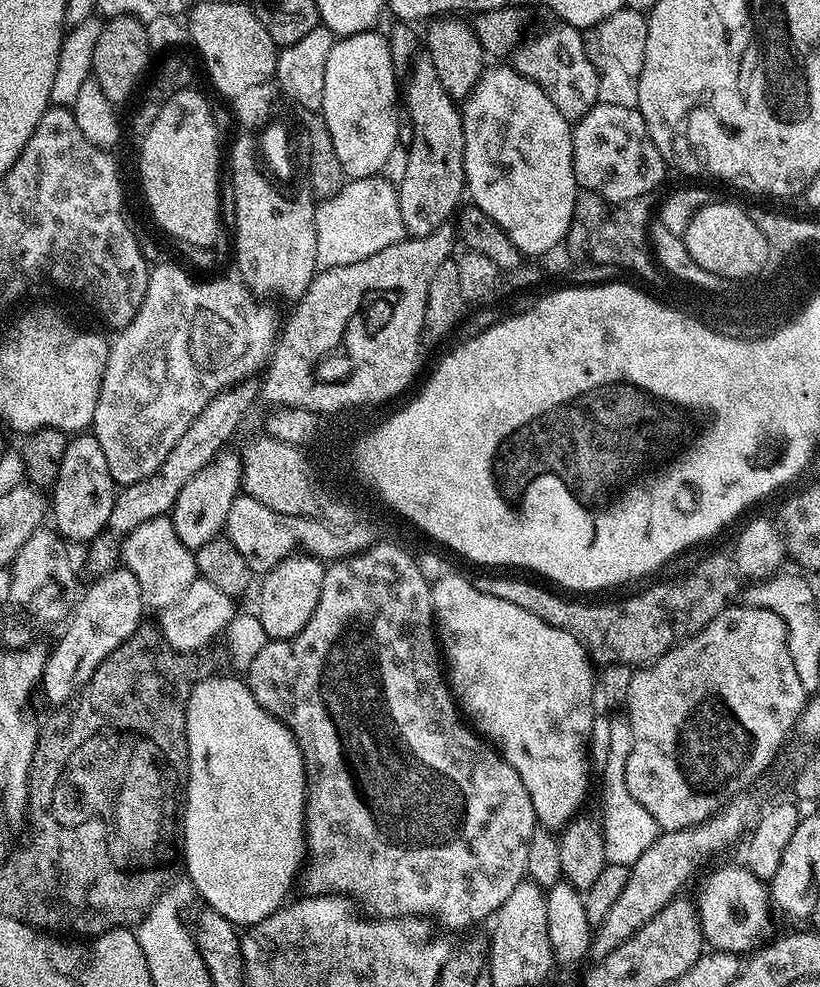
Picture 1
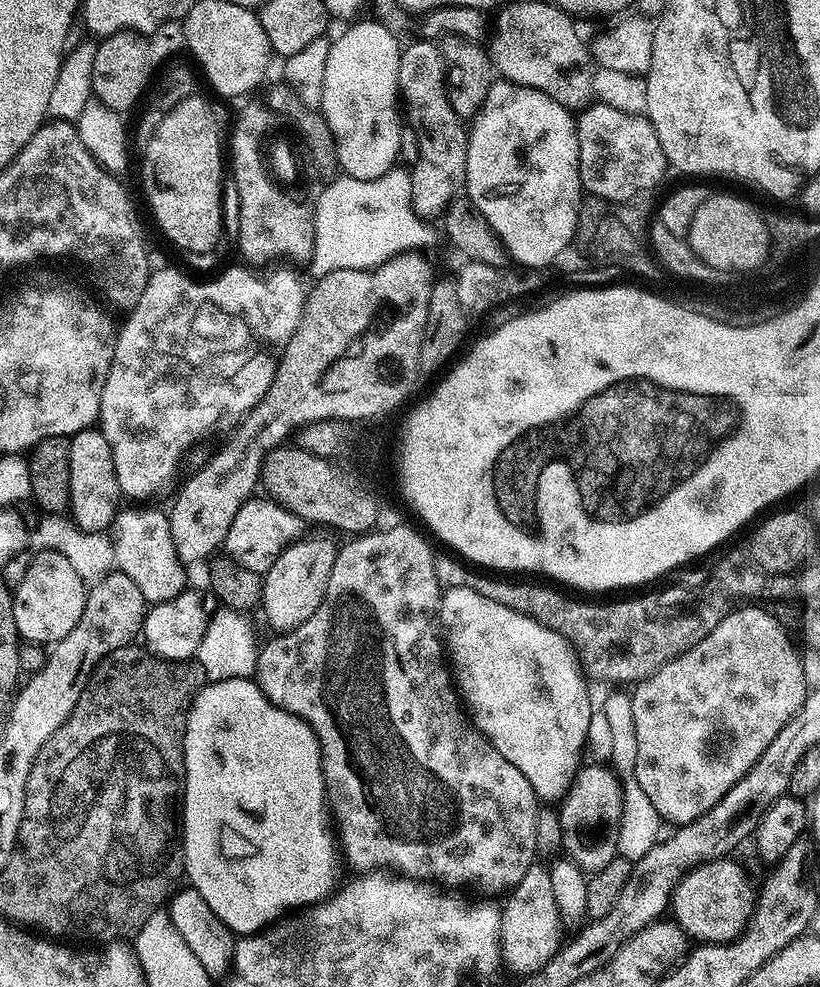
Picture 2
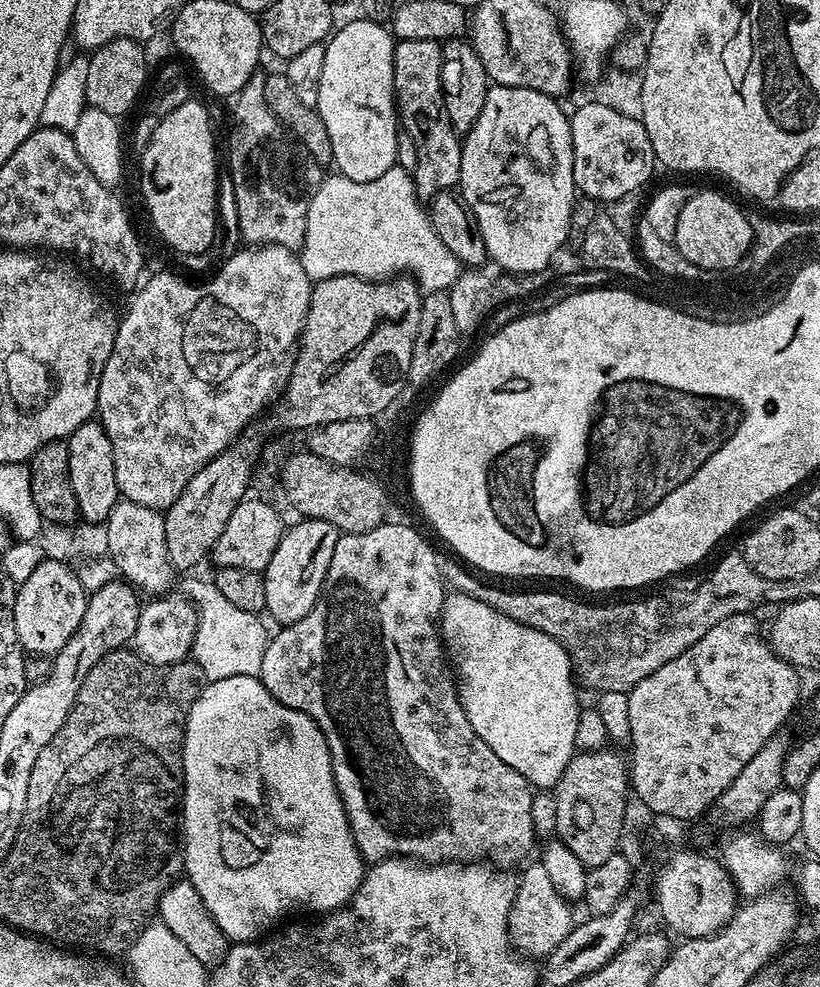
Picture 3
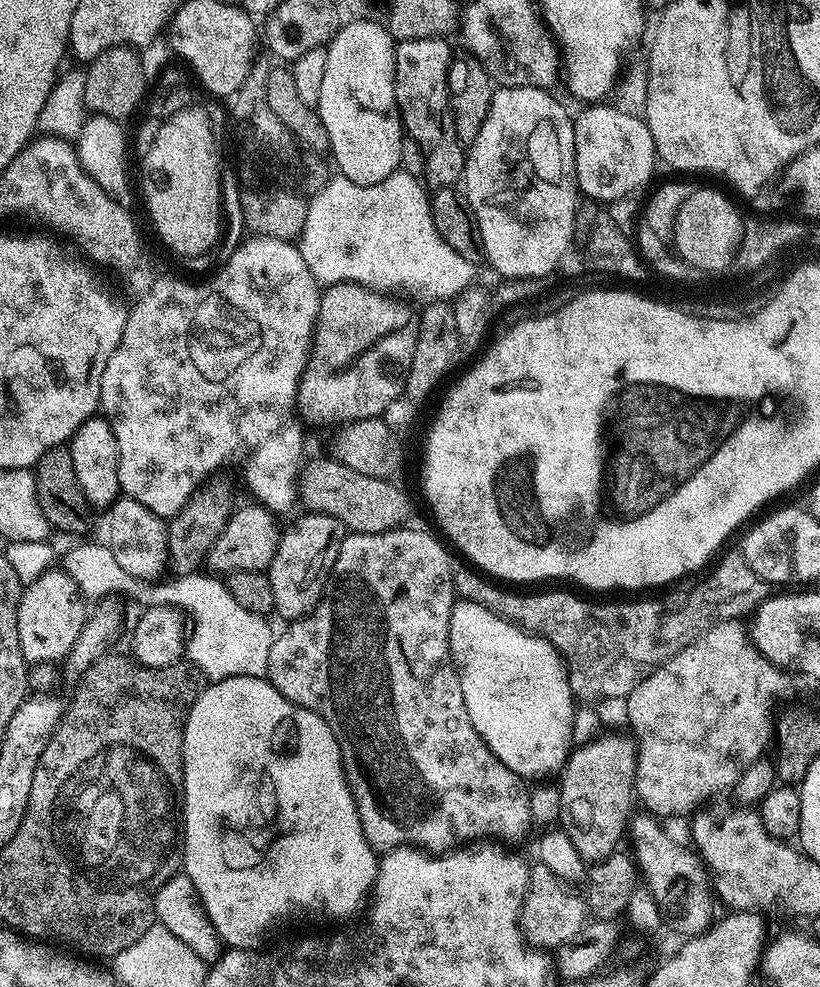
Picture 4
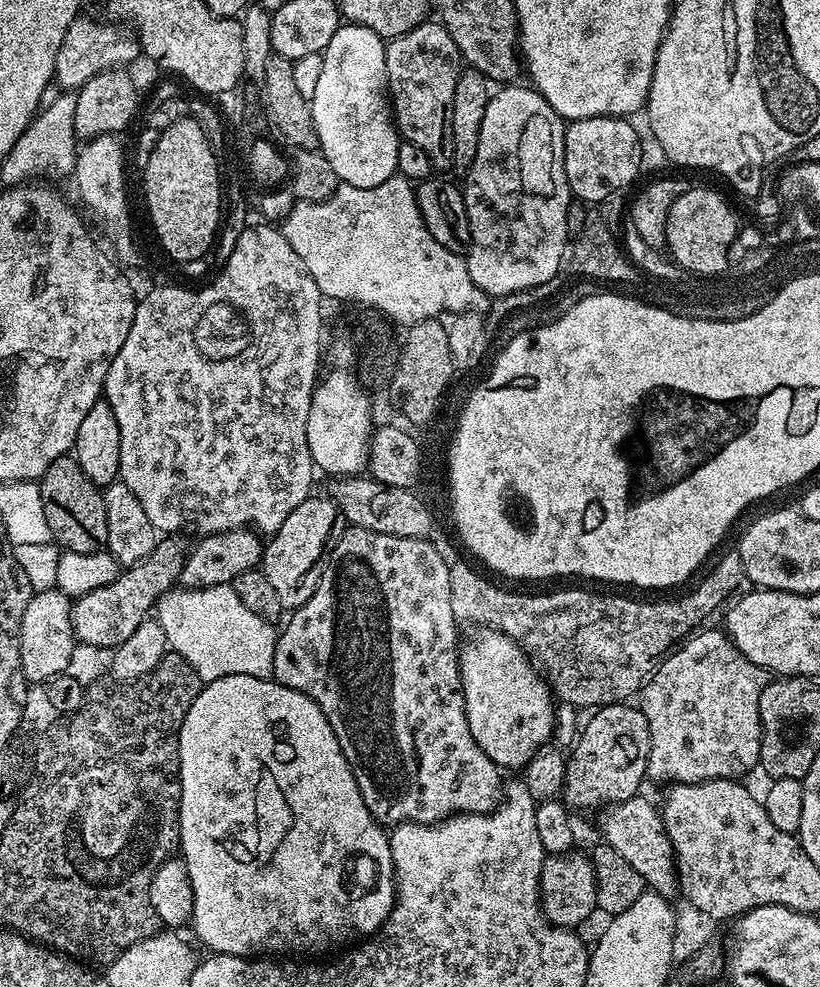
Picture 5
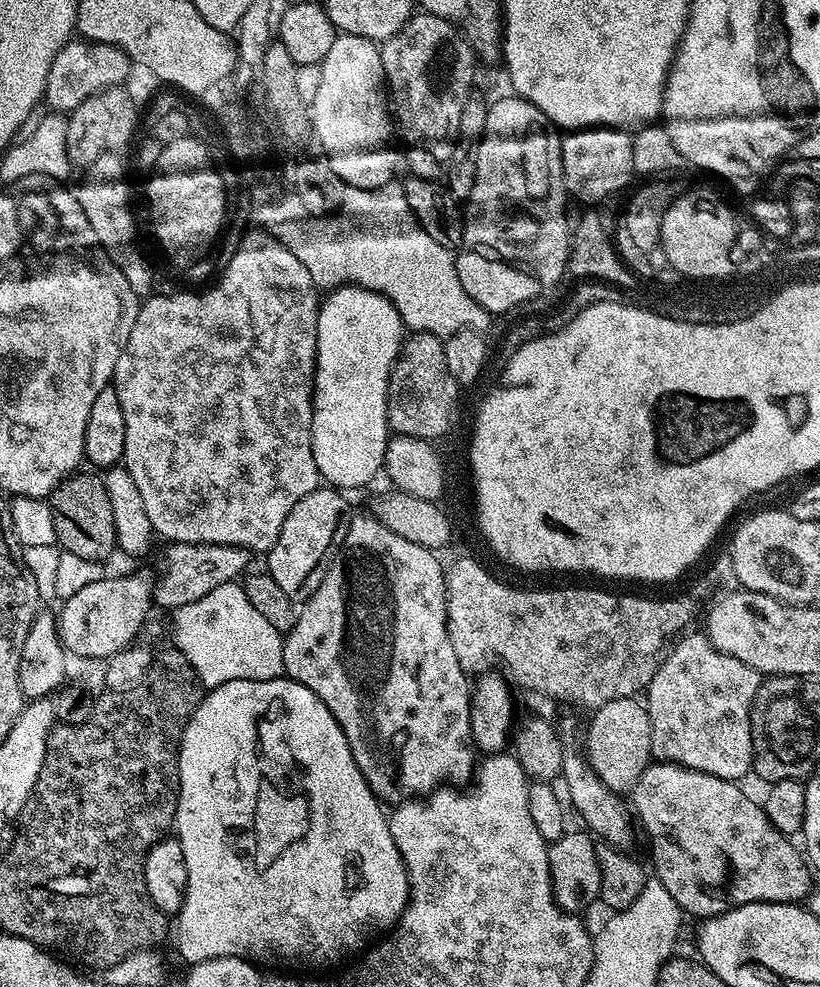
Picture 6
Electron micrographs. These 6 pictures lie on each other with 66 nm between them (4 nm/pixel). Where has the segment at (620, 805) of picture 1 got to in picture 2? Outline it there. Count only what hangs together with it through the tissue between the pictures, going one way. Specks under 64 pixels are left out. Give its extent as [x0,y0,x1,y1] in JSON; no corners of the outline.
[600,690,662,863]

